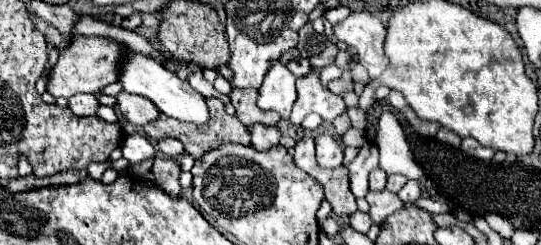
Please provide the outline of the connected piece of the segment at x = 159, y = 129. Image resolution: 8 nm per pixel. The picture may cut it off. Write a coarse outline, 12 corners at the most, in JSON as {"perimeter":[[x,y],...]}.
{"perimeter":[[207,100],[211,122],[191,126],[159,114],[145,126],[157,142],[177,138],[199,160],[227,142],[249,146],[249,130]]}

